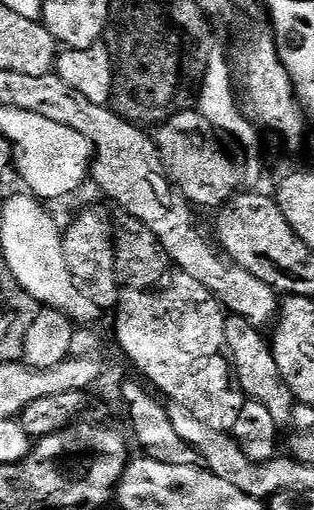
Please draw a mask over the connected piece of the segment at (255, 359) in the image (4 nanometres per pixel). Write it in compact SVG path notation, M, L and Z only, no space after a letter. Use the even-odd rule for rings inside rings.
M227 316L224 327L225 352L228 354L237 388L249 400L268 407L272 419L276 419L278 426L286 427L290 425L290 417L294 414L296 402L288 383L284 383L284 375L280 375L280 367L276 367L271 342L267 338L265 341L261 333L263 332L257 326L248 323L242 317Z

